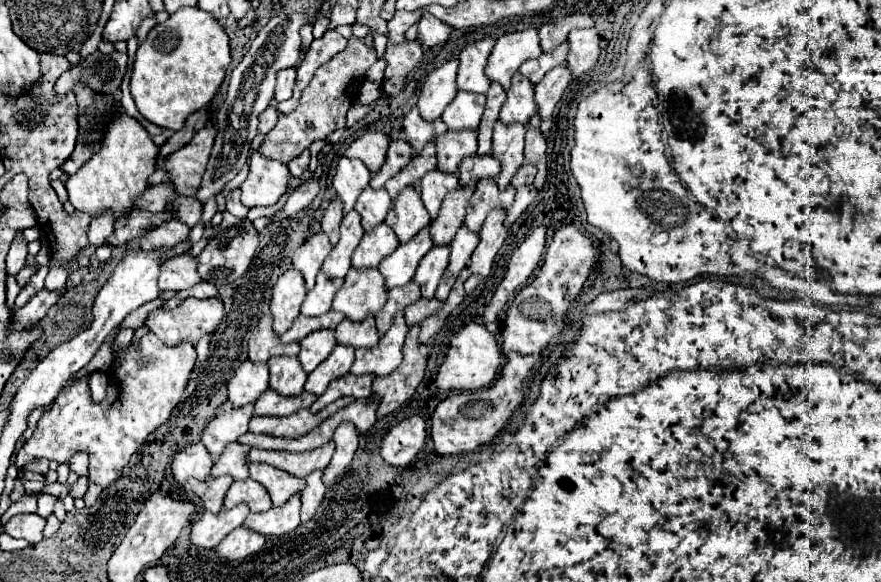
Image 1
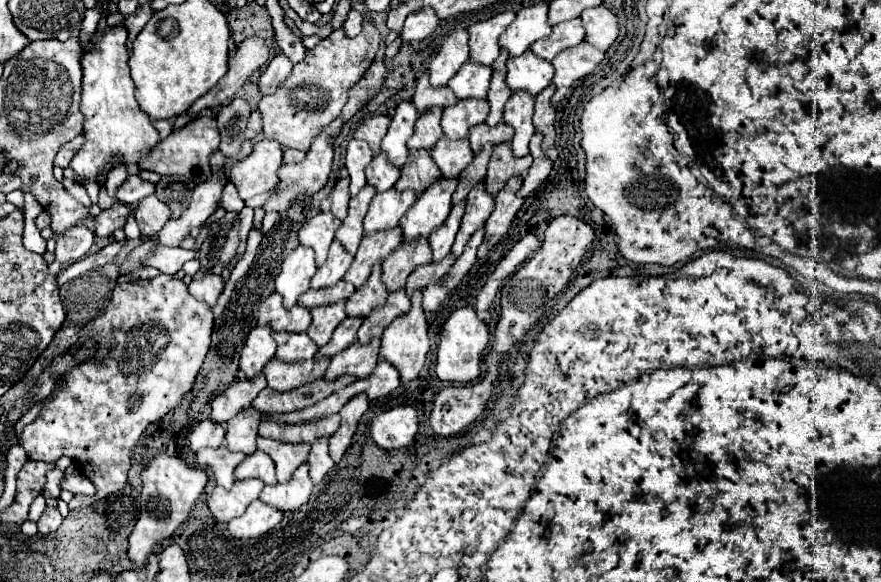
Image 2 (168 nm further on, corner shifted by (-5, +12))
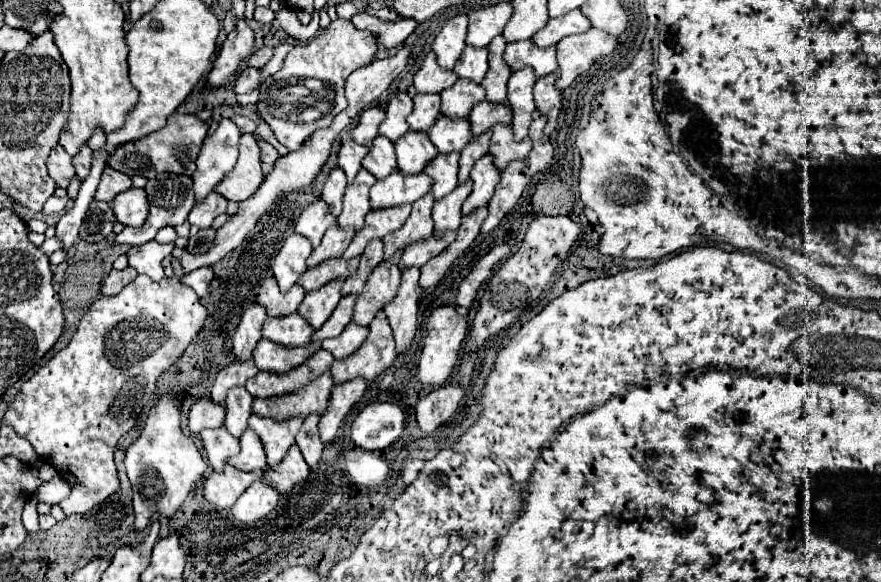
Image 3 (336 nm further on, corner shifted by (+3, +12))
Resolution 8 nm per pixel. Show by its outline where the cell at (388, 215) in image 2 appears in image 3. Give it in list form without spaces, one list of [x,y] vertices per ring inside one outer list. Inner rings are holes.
[[[390,173],[384,181],[376,181],[370,189],[370,209],[388,209],[404,203],[414,203],[428,193],[428,177],[424,173],[412,177],[400,177],[400,173]]]

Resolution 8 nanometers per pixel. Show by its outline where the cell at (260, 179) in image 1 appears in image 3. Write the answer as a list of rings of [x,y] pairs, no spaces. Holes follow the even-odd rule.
[[[244,135],[240,139],[240,155],[232,171],[222,179],[222,183],[216,187],[220,195],[224,195],[228,201],[244,201],[252,197],[260,183],[264,181],[262,161],[260,161],[260,147],[254,137]]]

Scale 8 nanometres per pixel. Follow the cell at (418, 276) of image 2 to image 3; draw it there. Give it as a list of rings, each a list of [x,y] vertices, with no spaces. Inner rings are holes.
[[[448,233],[448,237],[444,239],[434,239],[430,237],[428,241],[418,241],[416,245],[410,245],[408,249],[404,249],[402,259],[398,263],[400,271],[406,271],[410,267],[422,267],[424,263],[428,263],[432,257],[440,255],[448,245],[452,245],[456,241],[456,233]]]

